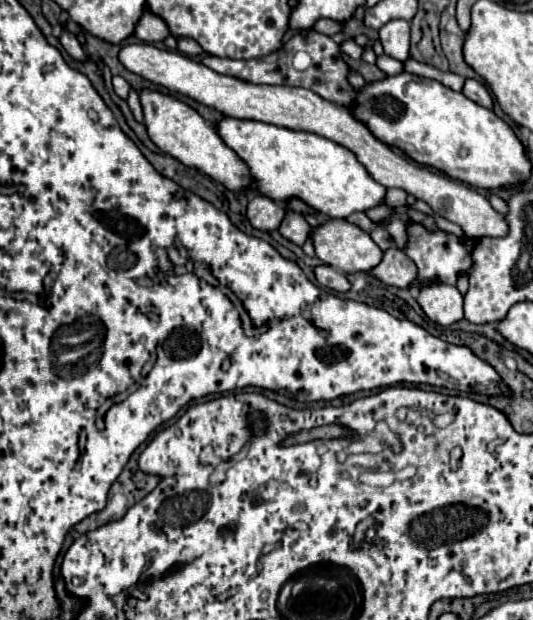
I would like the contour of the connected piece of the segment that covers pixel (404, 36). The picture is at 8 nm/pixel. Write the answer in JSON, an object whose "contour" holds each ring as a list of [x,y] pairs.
{"contour":[[[390,20],[380,28],[380,42],[384,48],[384,54],[388,54],[394,60],[404,62],[408,58],[410,50],[410,22],[406,20]]]}

